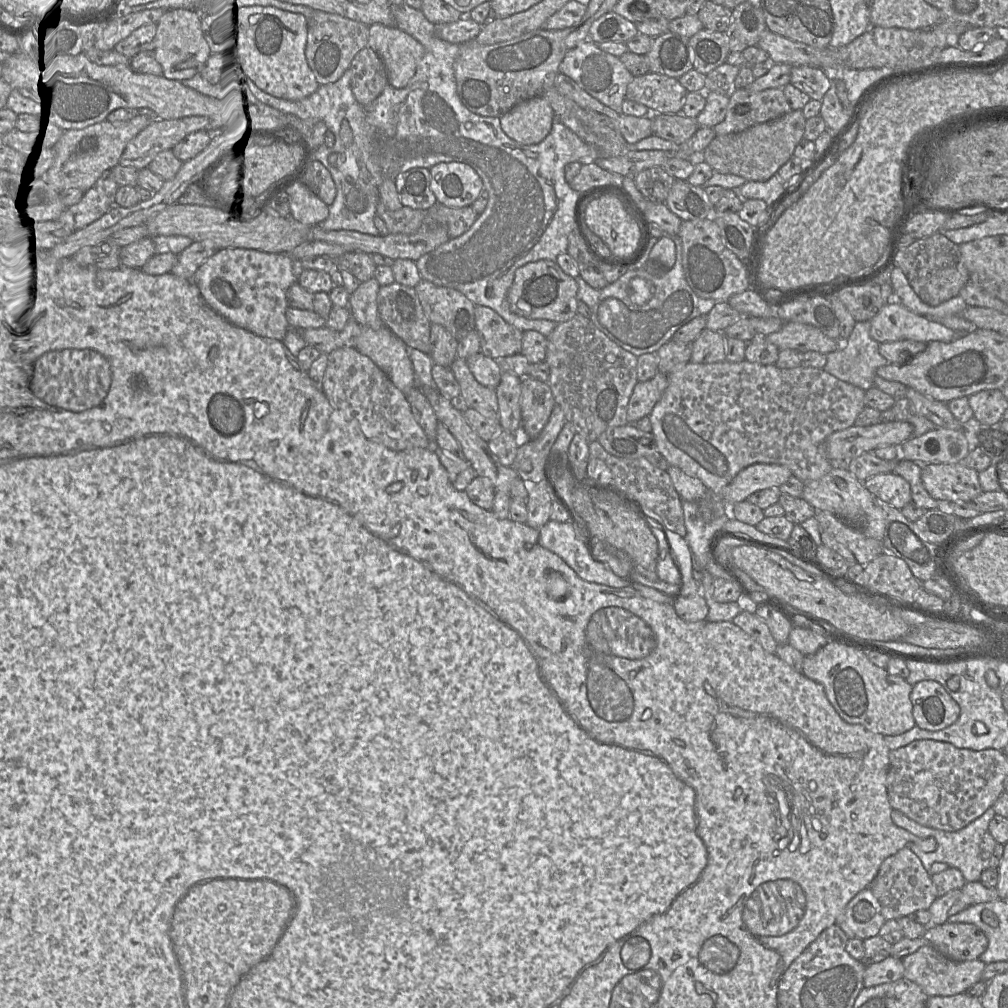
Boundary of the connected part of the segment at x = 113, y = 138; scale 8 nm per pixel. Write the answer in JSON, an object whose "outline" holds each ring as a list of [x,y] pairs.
{"outline":[[[140,112],[127,122],[106,121],[82,130],[65,131],[64,142],[57,155],[57,172],[50,184],[56,191],[63,193],[69,189],[87,192],[106,171],[119,164],[119,159],[127,144],[154,119],[152,112]]]}

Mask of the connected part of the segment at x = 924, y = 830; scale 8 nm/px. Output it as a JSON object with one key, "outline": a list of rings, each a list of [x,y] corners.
{"outline":[[[991,806],[980,817],[969,823],[964,828],[955,831],[947,832],[935,828],[923,826],[914,820],[907,817],[899,810],[892,810],[891,818],[895,825],[901,827],[910,833],[920,838],[933,837],[937,841],[937,848],[933,852],[923,852],[915,844],[909,844],[908,847],[919,857],[924,868],[929,872],[931,866],[935,862],[946,863],[949,867],[957,868],[963,874],[966,883],[980,881],[980,876],[984,870],[984,860],[980,854],[980,843],[983,835],[988,831],[988,826],[992,818],[995,816],[995,811]]]}

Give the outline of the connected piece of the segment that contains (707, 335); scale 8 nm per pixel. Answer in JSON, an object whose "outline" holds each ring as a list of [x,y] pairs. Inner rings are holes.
{"outline":[[[703,329],[692,343],[690,361],[693,363],[716,363],[726,360],[725,336],[721,331]]]}

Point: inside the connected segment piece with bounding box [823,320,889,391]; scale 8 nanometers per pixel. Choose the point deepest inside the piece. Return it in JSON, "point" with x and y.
{"point":[857,364]}

